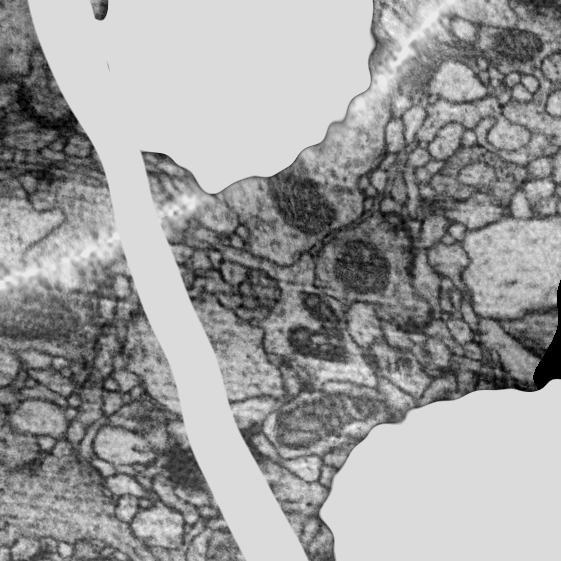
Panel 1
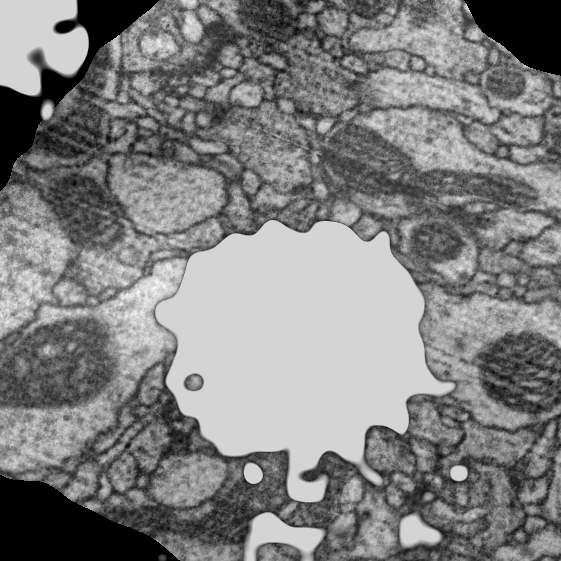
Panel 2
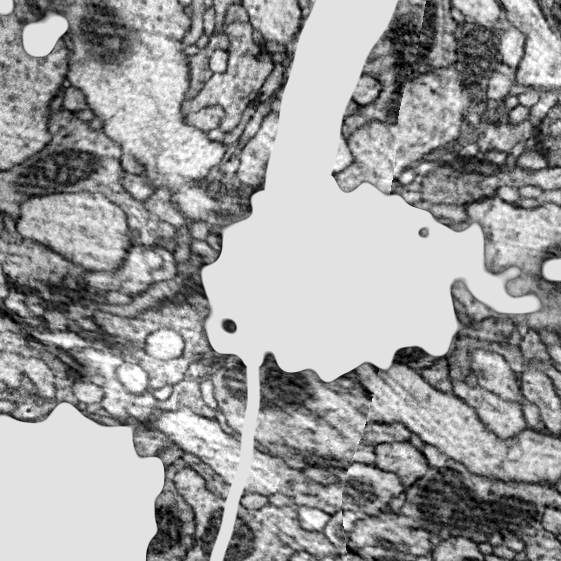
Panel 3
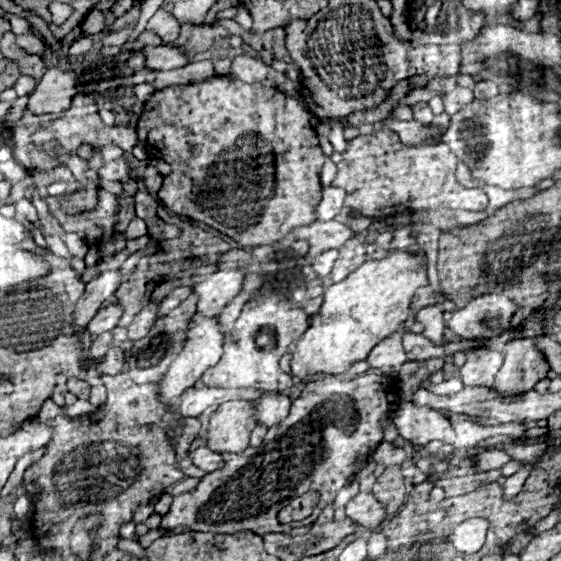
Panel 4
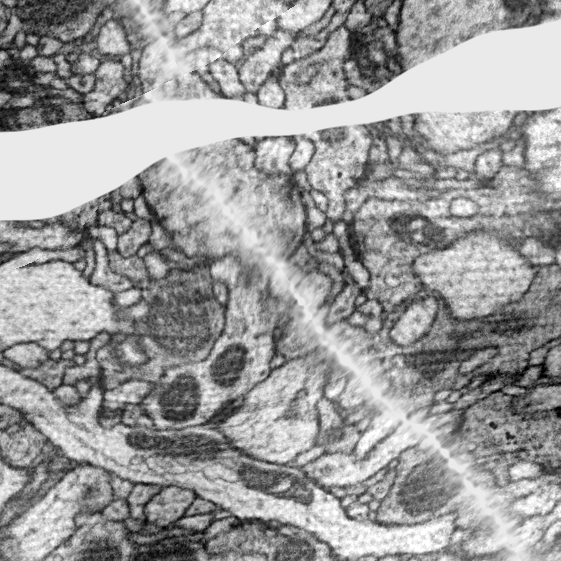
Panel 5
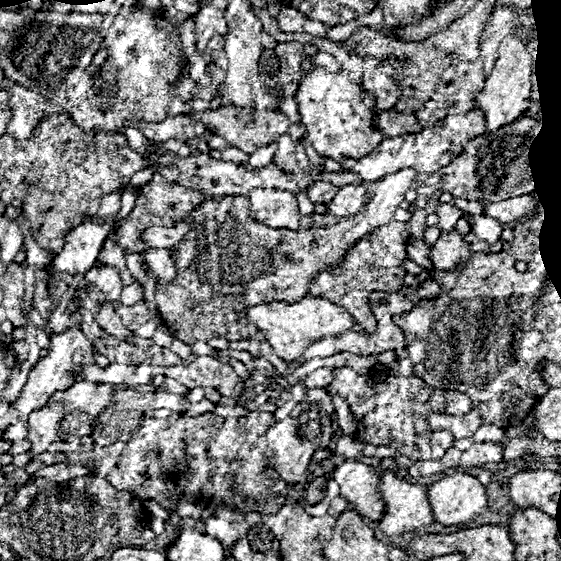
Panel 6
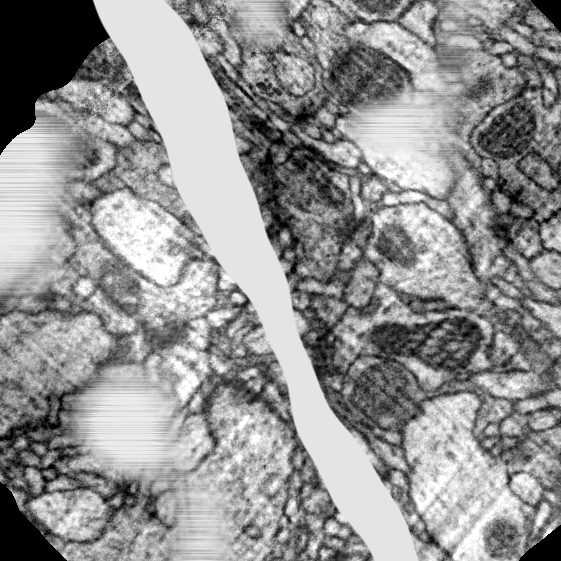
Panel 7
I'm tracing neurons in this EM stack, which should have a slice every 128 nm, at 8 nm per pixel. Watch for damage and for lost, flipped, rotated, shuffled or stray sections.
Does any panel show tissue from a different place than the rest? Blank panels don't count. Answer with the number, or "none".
6

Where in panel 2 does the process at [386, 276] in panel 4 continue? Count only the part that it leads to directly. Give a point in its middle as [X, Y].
[405, 150]

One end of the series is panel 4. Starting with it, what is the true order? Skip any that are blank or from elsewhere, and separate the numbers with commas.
4, 1, 5, 7, 3, 2

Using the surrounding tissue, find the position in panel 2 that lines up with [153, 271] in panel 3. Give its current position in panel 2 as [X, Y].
[225, 200]

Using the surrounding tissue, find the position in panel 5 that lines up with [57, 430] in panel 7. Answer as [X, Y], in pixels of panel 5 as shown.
[367, 59]

